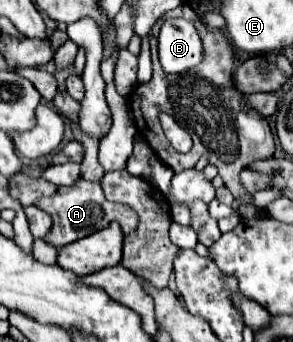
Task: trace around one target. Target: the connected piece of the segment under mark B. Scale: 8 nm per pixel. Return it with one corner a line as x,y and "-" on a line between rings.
165,20
159,32
159,60
167,72
187,72
203,58
203,42
193,22

